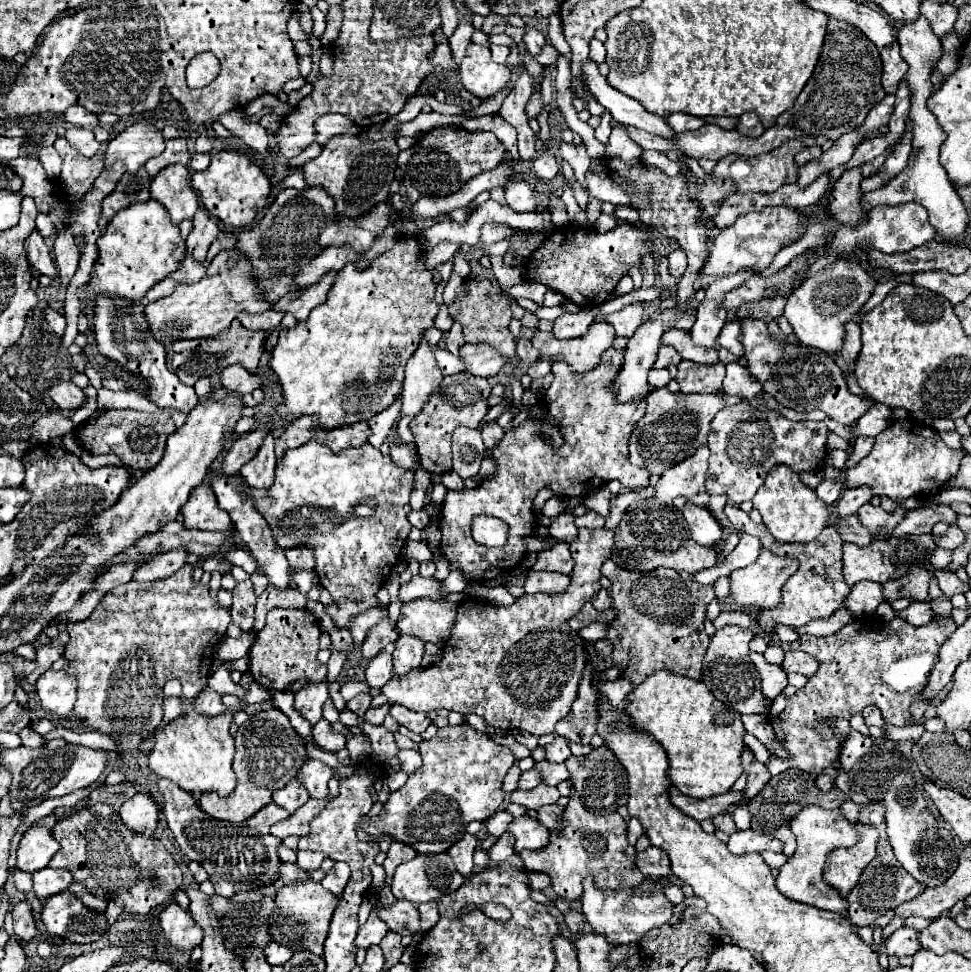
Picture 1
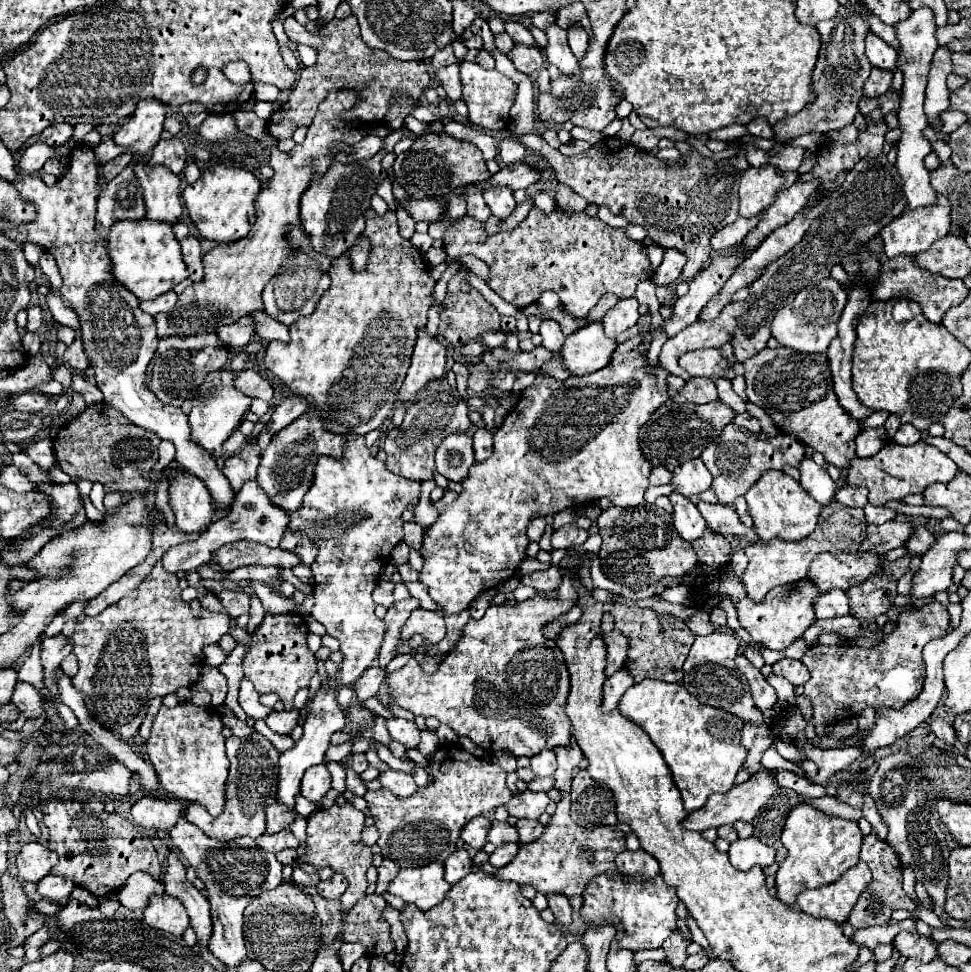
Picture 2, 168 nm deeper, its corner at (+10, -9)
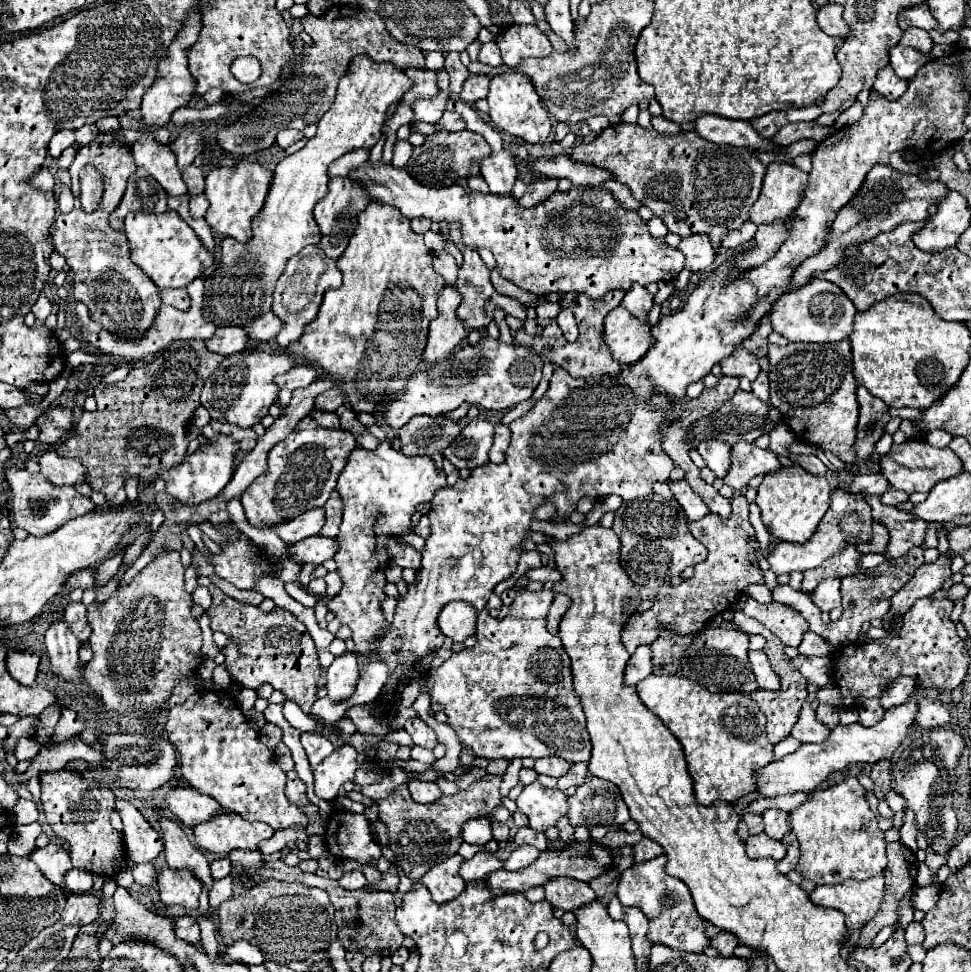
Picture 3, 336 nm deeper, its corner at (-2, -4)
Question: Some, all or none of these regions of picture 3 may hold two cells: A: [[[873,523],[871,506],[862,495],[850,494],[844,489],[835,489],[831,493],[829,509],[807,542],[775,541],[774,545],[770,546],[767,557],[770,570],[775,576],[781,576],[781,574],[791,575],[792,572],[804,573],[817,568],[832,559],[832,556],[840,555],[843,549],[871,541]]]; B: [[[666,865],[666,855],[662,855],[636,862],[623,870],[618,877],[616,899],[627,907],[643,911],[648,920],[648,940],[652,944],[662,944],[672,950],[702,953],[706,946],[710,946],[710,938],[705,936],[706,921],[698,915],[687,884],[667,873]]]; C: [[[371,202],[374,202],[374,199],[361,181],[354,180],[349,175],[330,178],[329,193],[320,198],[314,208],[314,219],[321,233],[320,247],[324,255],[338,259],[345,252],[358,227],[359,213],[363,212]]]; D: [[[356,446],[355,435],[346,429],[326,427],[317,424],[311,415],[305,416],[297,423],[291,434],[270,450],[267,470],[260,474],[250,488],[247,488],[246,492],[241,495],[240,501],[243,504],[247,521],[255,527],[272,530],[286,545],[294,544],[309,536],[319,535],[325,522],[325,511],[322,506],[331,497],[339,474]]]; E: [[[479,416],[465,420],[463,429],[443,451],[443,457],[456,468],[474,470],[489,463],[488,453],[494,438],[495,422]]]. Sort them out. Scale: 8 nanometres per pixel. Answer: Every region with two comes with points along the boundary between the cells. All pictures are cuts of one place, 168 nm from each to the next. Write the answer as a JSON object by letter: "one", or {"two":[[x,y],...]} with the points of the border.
{"A":"one","B":"one","C":"one","D":{"two":[[321,507],[312,507],[291,519],[268,523],[262,527]]},"E":"one"}

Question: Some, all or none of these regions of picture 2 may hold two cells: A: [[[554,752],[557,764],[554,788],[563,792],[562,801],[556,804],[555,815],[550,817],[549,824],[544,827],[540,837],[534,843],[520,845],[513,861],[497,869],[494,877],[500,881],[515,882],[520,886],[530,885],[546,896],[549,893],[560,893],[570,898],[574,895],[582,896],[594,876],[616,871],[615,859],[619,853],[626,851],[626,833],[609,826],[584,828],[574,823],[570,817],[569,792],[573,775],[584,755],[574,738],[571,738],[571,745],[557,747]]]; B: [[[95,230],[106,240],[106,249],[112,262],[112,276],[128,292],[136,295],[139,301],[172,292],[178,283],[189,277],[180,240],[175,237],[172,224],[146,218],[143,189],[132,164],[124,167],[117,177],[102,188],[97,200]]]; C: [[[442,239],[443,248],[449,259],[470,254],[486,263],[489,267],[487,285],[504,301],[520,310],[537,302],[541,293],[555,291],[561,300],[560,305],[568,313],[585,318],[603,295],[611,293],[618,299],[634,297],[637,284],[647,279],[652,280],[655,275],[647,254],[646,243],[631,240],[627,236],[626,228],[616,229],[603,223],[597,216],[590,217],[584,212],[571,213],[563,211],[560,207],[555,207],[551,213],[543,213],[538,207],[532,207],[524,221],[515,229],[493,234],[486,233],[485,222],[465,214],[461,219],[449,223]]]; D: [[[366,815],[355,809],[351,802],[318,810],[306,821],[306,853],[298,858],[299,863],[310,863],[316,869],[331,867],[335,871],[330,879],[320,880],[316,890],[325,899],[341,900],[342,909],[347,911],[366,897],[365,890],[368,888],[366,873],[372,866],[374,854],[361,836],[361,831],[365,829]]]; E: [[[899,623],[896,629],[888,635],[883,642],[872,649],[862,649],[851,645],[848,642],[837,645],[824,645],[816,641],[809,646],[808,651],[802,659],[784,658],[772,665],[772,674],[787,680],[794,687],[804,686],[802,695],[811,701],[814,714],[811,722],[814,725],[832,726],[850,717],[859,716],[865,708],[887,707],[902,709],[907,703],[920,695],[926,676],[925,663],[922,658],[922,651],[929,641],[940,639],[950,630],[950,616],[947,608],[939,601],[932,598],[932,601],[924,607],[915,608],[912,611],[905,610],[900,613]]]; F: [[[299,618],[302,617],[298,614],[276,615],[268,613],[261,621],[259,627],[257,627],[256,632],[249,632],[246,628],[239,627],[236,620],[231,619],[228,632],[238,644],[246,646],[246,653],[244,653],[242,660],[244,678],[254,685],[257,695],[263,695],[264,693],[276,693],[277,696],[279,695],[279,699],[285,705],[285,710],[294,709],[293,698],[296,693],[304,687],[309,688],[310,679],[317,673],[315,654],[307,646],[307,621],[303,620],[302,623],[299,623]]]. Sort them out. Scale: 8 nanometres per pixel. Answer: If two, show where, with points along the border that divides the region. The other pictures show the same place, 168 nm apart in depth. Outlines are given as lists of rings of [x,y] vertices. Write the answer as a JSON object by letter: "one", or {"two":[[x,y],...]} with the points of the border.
{"A":"one","B":{"two":[[145,218],[117,220],[109,228],[106,240]]},"C":"one","D":{"two":[[335,873],[339,872],[347,882],[347,886],[340,899]]},"E":{"two":[[799,660],[809,672],[809,677],[804,685]]},"F":"one"}

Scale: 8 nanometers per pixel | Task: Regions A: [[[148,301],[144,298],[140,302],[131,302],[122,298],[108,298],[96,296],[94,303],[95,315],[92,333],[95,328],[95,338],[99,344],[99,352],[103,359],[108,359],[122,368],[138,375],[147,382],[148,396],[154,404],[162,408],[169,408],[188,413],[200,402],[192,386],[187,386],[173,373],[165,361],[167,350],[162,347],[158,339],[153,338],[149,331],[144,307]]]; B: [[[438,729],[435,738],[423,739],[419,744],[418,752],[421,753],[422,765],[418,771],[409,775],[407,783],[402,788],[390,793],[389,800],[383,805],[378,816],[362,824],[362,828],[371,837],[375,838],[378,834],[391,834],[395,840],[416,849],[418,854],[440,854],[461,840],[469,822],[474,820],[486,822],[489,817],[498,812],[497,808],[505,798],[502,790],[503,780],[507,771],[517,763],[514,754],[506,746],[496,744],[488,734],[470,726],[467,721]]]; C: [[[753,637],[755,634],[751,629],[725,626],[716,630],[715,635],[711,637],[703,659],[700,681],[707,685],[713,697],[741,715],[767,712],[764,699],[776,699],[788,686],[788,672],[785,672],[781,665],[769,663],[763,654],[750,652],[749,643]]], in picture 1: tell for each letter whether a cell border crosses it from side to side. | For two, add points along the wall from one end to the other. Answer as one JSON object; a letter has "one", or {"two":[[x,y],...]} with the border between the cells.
{"A":"one","B":"one","C":{"two":[[750,652],[748,658],[758,671],[761,690],[766,698]]}}

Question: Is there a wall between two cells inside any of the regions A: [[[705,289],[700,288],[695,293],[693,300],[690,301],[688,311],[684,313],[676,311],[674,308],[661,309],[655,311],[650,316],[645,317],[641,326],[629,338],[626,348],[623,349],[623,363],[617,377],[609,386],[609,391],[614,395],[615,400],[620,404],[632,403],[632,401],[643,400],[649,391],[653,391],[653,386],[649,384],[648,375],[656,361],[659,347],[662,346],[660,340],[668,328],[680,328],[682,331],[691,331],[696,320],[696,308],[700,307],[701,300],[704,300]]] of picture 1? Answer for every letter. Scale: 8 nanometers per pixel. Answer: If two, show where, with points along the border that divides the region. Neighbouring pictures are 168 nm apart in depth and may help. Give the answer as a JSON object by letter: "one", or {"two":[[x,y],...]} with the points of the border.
{"A":"one"}

